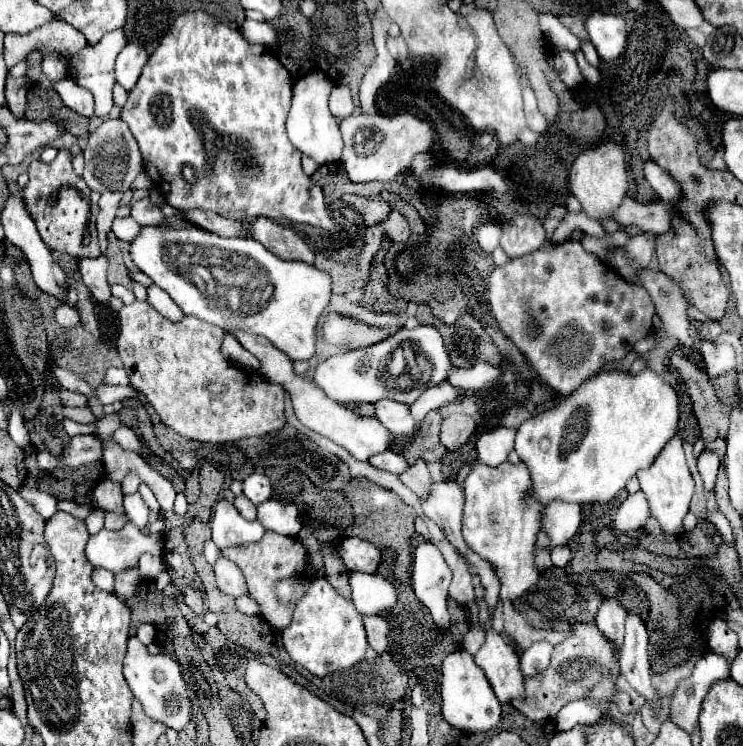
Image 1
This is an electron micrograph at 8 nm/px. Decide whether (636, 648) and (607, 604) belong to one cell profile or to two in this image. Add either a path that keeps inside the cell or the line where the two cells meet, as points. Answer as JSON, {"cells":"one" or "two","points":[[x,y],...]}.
{"cells":"two","points":[[618,649],[621,648],[621,646],[623,645],[623,638],[625,633],[625,618],[627,615],[627,611]]}

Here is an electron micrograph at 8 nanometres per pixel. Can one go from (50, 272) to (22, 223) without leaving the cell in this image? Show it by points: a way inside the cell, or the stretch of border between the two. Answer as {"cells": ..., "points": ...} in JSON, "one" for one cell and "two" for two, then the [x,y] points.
{"cells":"one","points":[[31,248]]}

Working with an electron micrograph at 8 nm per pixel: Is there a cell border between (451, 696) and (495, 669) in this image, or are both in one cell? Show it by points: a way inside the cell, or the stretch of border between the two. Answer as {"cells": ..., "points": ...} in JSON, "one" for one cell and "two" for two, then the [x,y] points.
{"cells":"two","points":[[474,656],[474,661],[484,670],[485,676],[488,678],[501,704]]}

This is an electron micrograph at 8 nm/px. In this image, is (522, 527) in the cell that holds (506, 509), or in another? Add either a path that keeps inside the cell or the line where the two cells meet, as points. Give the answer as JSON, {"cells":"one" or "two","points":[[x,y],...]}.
{"cells":"one","points":[[517,517]]}

